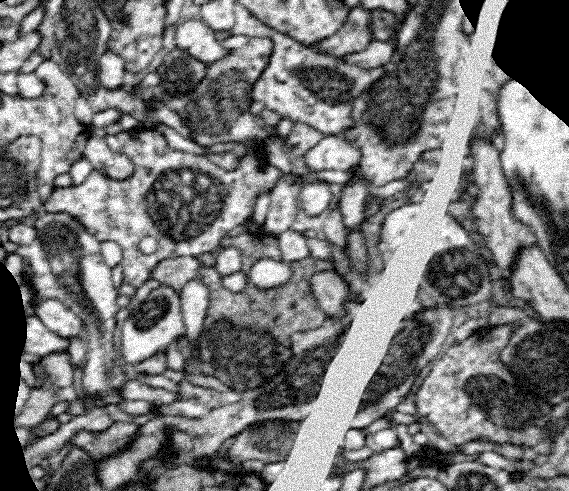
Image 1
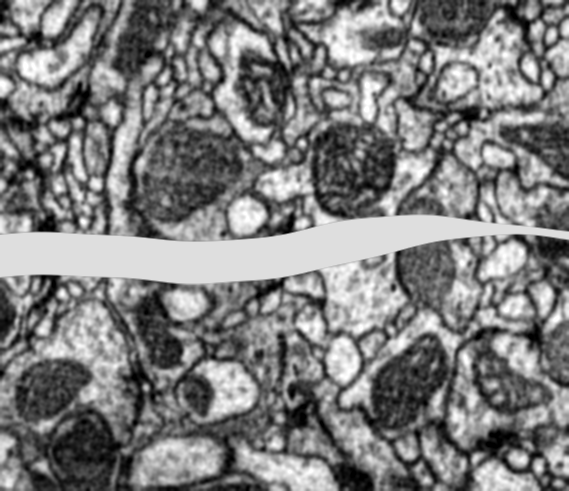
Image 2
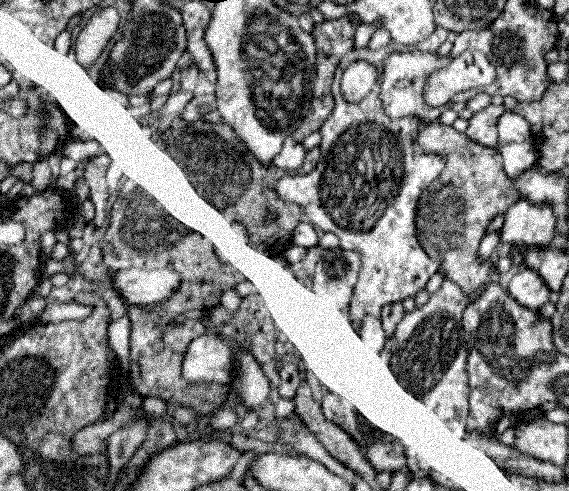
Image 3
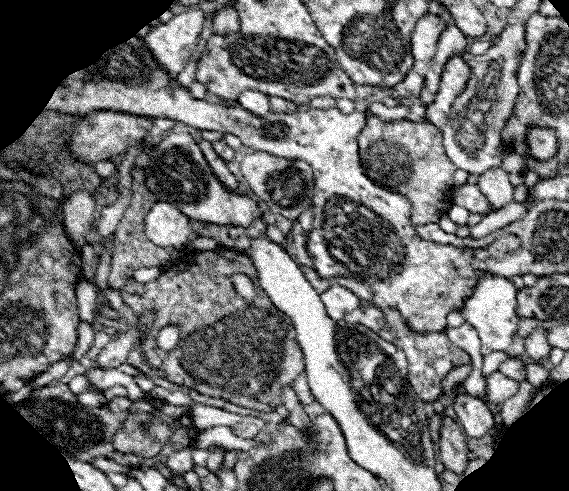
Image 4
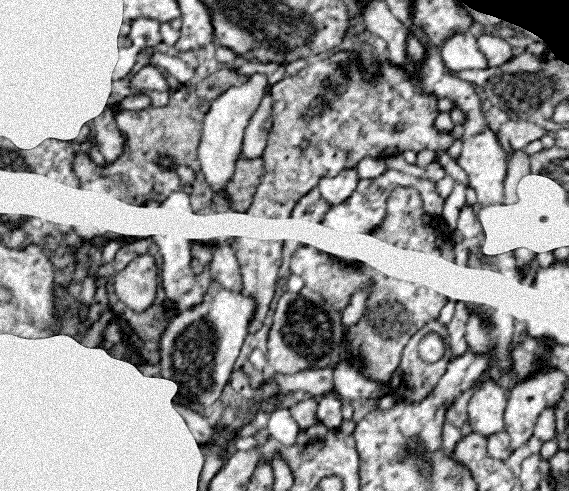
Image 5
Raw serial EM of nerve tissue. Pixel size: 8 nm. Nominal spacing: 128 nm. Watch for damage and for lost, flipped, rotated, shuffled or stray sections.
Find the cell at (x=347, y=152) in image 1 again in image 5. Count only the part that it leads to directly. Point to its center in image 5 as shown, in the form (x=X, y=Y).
(x=282, y=428)

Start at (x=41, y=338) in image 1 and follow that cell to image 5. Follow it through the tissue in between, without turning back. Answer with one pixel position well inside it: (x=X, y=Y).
(x=461, y=52)

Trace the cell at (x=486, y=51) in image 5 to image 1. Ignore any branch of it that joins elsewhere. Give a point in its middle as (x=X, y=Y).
(x=53, y=313)

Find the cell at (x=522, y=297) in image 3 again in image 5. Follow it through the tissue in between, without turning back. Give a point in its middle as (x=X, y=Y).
(x=492, y=476)

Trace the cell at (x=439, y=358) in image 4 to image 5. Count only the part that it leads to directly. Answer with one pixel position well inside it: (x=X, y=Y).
(x=320, y=108)

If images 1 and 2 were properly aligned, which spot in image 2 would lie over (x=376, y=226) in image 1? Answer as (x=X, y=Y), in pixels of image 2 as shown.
(x=255, y=366)

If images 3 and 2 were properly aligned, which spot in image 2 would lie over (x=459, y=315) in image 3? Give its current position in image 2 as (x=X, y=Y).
(x=448, y=343)

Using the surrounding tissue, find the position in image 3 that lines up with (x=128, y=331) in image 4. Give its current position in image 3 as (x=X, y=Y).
(x=107, y=294)

